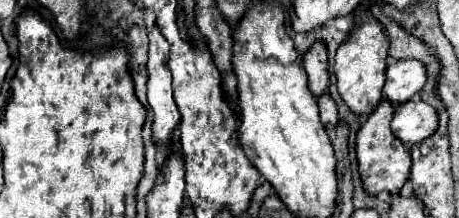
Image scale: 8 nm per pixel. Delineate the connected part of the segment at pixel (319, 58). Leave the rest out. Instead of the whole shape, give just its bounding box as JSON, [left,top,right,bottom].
[304,41,328,97]

